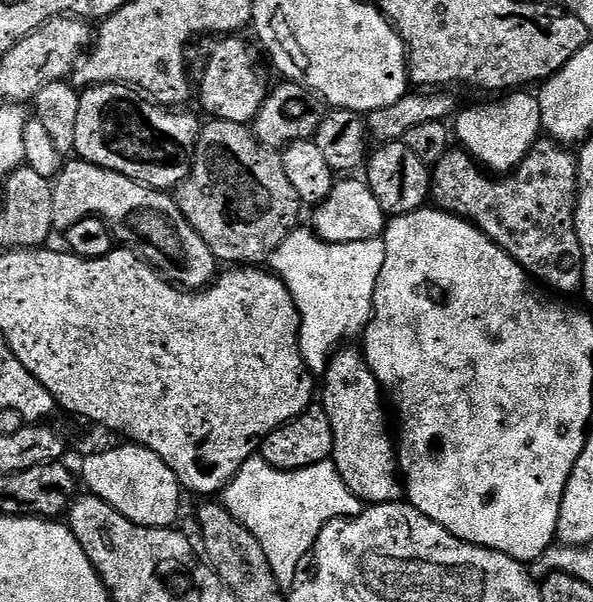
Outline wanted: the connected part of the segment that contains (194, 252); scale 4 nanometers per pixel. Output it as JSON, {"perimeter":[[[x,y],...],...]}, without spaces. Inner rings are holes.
{"perimeter":[[[70,159],[63,163],[52,181],[52,222],[55,229],[68,229],[89,216],[99,216],[115,229],[138,228],[141,251],[154,252],[148,256],[149,263],[165,280],[183,290],[201,290],[214,283],[220,272],[220,261],[212,254],[208,242],[192,230],[188,218],[184,218],[169,191],[149,188],[139,180],[104,170],[87,160]]]}

